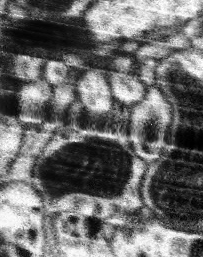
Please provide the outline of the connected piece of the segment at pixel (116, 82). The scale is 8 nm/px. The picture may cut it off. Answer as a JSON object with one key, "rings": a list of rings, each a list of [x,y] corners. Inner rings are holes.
{"rings":[[[115,70],[110,75],[111,86],[114,89],[114,97],[117,102],[132,107],[133,105],[146,99],[150,87],[141,82],[138,74],[121,72]]]}

